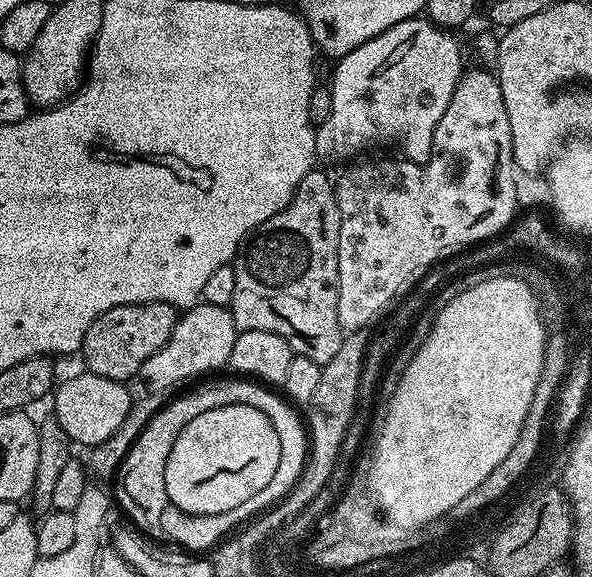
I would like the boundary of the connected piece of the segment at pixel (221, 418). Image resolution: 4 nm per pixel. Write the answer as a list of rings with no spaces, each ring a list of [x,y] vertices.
[[[223,405],[214,407],[214,411],[202,411],[194,419],[190,419],[190,423],[186,423],[182,427],[182,435],[178,435],[178,439],[174,439],[174,447],[170,451],[170,459],[166,463],[166,495],[169,506],[190,515],[222,515],[222,511],[234,511],[234,507],[246,503],[246,499],[250,499],[250,495],[258,495],[258,491],[262,491],[262,487],[266,487],[266,483],[270,482],[274,471],[278,468],[278,462],[274,456],[274,437],[268,429],[268,424],[262,423],[263,418],[262,411],[249,405]]]

